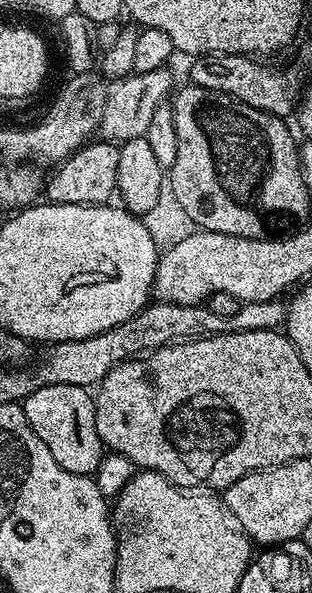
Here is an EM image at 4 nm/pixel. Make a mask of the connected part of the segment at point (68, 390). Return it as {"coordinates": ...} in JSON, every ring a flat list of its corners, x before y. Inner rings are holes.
{"coordinates":[[46,385,34,389,22,401,26,421,30,421,30,429,42,437,46,449,50,449,54,461,75,475,95,476,98,465,104,459,106,448,98,437,96,424,96,400,93,392,87,387,78,385]]}

